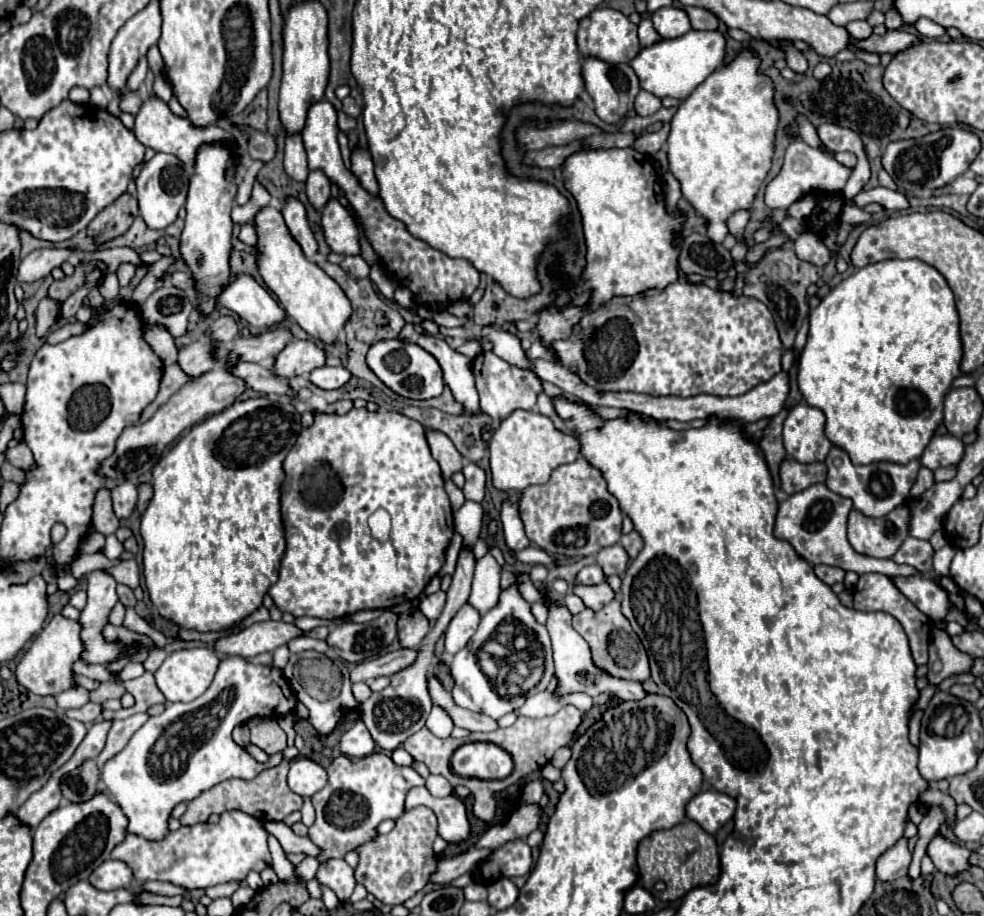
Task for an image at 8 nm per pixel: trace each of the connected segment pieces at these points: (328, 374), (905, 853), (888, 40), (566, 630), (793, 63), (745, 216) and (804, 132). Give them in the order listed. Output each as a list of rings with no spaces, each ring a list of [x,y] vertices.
[[[340,365],[340,367],[320,367],[310,373],[310,381],[320,389],[340,389],[348,383],[352,373]]]
[[[900,837],[896,845],[886,849],[876,861],[876,875],[882,881],[894,881],[898,877],[906,877],[912,853],[908,849],[906,837]]]
[[[902,29],[900,31],[886,31],[886,35],[882,35],[882,37],[872,35],[864,41],[856,41],[856,45],[862,47],[864,51],[878,53],[878,55],[880,53],[894,55],[894,53],[900,53],[900,51],[916,45],[916,43],[918,43],[918,39],[914,35],[910,35],[908,31],[902,31]]]
[[[546,585],[544,591],[540,591],[542,595],[542,603],[546,603],[548,599],[552,599],[554,603],[546,603],[548,607],[548,633],[552,639],[552,651],[554,651],[554,663],[556,663],[556,675],[558,675],[558,693],[556,695],[564,695],[564,693],[572,693],[572,691],[584,691],[592,697],[596,697],[602,691],[612,691],[616,697],[624,699],[624,701],[640,701],[644,699],[648,693],[640,683],[634,681],[620,681],[614,677],[608,677],[608,673],[600,673],[600,669],[596,669],[592,665],[592,657],[590,657],[590,649],[588,643],[572,629],[572,613],[568,611],[566,605],[558,605],[558,597],[550,591],[550,587]]]
[[[774,39],[774,41],[770,41],[770,45],[776,47],[776,49],[780,49],[780,51],[786,55],[786,63],[788,63],[788,67],[790,67],[792,71],[804,73],[804,71],[808,69],[806,57],[794,47],[792,41],[778,41],[778,39]]]
[[[740,209],[740,211],[736,211],[736,213],[726,221],[730,233],[732,233],[736,239],[742,239],[742,231],[744,231],[748,219],[750,219],[750,209]]]
[[[798,117],[798,127],[800,127],[800,137],[802,137],[802,141],[806,141],[810,147],[816,147],[816,149],[822,147],[822,141],[820,141],[816,129],[806,121],[806,117]]]

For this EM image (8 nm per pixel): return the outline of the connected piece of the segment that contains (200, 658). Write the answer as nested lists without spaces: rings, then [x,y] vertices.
[[[190,647],[190,649],[178,649],[172,651],[160,669],[154,673],[158,689],[164,693],[168,701],[192,701],[200,697],[212,683],[216,671],[218,671],[220,659],[212,647]]]

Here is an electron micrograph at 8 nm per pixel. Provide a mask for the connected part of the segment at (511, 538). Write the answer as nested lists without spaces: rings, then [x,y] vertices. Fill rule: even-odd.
[[[516,493],[508,495],[508,499],[504,501],[502,511],[500,511],[500,523],[502,523],[502,533],[504,533],[504,539],[506,539],[508,547],[514,549],[514,551],[522,551],[526,547],[530,547],[531,542],[524,535],[524,525],[518,517],[516,501],[518,501]]]

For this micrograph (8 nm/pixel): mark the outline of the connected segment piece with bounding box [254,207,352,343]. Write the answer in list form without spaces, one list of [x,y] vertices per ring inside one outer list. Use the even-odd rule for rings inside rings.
[[[266,207],[254,217],[254,221],[260,249],[258,271],[268,289],[278,295],[284,311],[314,339],[320,339],[324,343],[336,341],[338,333],[344,329],[344,321],[352,313],[350,301],[348,297],[344,297],[344,291],[316,263],[308,261],[302,255],[300,245],[288,233],[284,219],[280,217],[280,211],[276,207]]]

